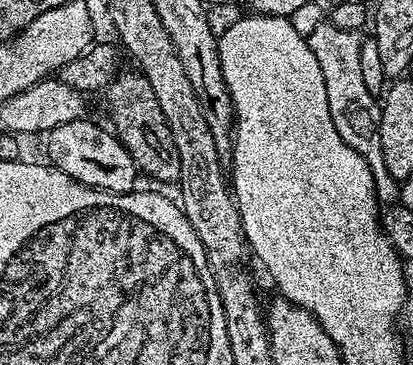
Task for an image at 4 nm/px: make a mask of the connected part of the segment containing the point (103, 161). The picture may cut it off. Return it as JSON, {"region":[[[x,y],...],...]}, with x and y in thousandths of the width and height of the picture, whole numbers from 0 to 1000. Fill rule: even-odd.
{"region":[[[206,318],[169,329],[169,340],[140,340],[140,351],[114,359],[114,441],[182,499],[215,510],[220,521],[254,521],[269,532],[320,529],[334,510],[334,468],[315,416],[305,416],[269,353],[249,356],[237,337],[220,334],[218,323]]]}

